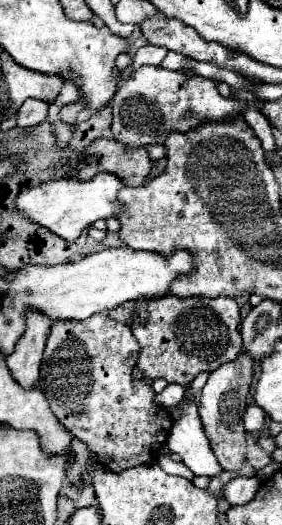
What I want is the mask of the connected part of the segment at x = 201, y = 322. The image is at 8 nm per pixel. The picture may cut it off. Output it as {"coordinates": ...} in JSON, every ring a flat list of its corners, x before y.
{"coordinates":[[177,296,153,298,147,302,149,318,147,324,131,314,131,332,139,342,139,354,135,360,135,370,141,372,141,378,155,380,165,378,167,382,187,386,201,372,213,372,221,364,235,360,241,352,239,336,239,306,229,296,217,298,187,298,179,300]]}

